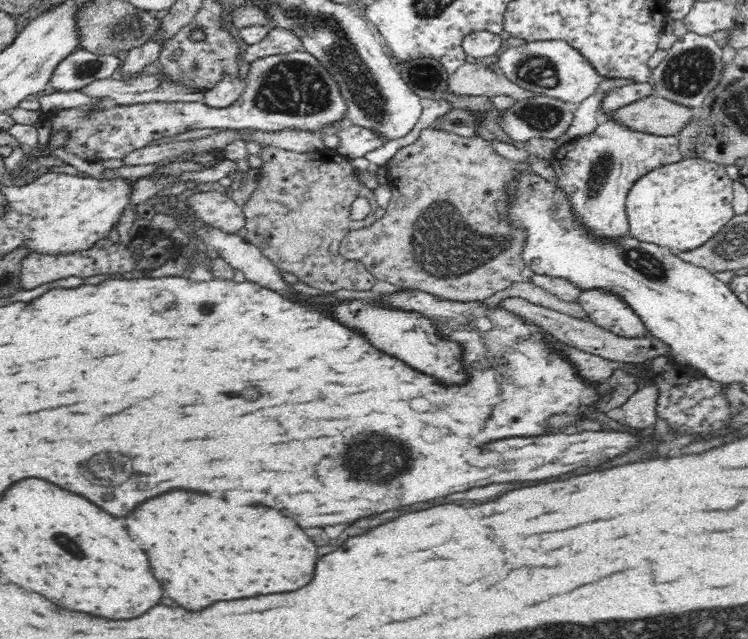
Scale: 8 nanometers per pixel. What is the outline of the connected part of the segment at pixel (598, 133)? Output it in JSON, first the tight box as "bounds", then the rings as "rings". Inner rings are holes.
{"bounds":[549,118,682,239],"rings":[[[607,118],[602,119],[589,135],[554,149],[549,163],[556,171],[558,185],[562,185],[572,199],[578,221],[600,239],[611,239],[628,235],[625,202],[634,183],[651,171],[682,159],[676,135],[659,137],[635,131],[618,119]]]}

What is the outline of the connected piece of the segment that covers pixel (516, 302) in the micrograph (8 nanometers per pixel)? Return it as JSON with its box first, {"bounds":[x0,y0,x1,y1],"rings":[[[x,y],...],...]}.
{"bounds":[502,298,672,364],"rings":[[[522,298],[504,300],[502,306],[508,308],[510,312],[514,312],[514,314],[520,314],[522,318],[526,318],[534,324],[544,326],[548,332],[552,332],[558,340],[566,342],[568,346],[574,346],[578,350],[584,350],[584,352],[590,352],[590,354],[596,354],[596,356],[602,356],[602,358],[608,358],[608,360],[643,364],[654,360],[654,358],[660,358],[660,356],[672,355],[670,345],[652,335],[649,337],[618,336],[618,334],[606,330],[592,321],[585,321],[554,309],[544,308],[544,306],[522,300]]]}

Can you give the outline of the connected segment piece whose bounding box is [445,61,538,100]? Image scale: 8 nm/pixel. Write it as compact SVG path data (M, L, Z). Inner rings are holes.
M466 61L454 74L450 74L445 91L456 96L486 96L490 99L508 96L518 100L538 95L518 88L504 75L498 76L484 65L472 61Z

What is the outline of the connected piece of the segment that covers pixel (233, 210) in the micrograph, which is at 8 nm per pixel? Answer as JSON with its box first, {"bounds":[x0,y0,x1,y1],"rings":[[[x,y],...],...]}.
{"bounds":[188,191,245,234],"rings":[[[218,191],[195,192],[188,197],[190,208],[196,212],[199,222],[232,234],[245,228],[245,214],[233,198]]]}

